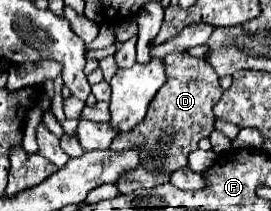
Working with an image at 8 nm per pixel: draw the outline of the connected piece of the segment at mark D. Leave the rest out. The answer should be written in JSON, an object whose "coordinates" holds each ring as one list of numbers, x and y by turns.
{"coordinates":[[176,51,164,57,164,67,168,81,160,87,154,95,148,113,142,123,138,123,132,131,118,135,112,141,112,151,124,149,138,149,140,153,140,167,120,175,118,189,120,193,132,193,138,187,156,187,170,181,170,175,176,169,188,165,190,151,198,149,198,141,208,137,214,131,214,105,222,97,222,89,218,85,218,75,206,63,206,59,190,57,184,51]]}

